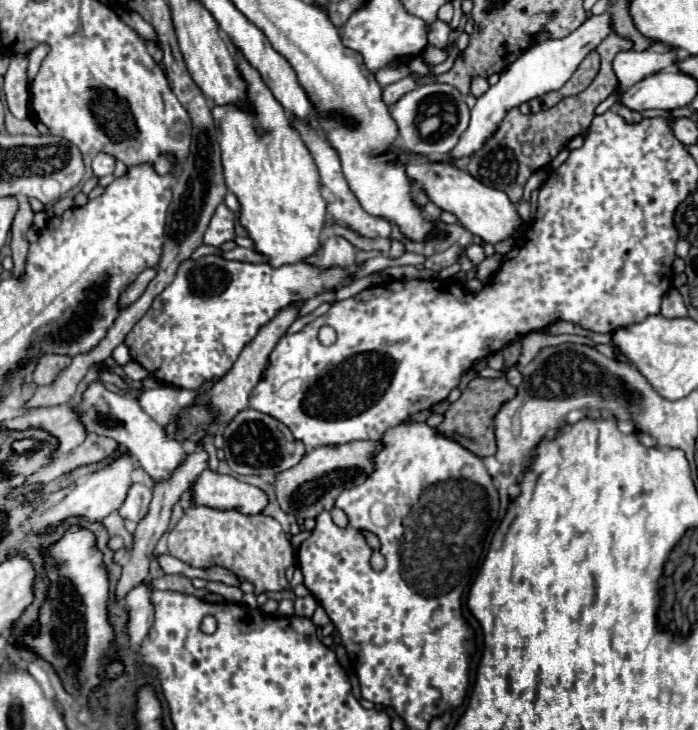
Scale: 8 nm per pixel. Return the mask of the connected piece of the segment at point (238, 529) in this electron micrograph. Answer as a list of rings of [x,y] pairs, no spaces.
[[[189,492],[179,500],[185,510],[185,516],[169,532],[169,554],[183,560],[195,568],[213,568],[223,566],[233,570],[241,580],[249,580],[255,586],[255,592],[279,592],[289,590],[291,584],[285,578],[285,570],[295,565],[296,554],[291,548],[287,534],[275,518],[255,514],[245,516],[235,510],[213,510],[203,506],[191,506]]]

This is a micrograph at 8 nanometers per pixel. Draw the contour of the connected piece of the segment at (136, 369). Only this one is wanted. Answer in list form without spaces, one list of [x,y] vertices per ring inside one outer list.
[[[134,360],[129,361],[124,367],[126,376],[135,381],[143,380],[149,372]]]

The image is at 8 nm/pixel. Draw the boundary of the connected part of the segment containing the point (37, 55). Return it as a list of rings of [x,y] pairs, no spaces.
[[[41,44],[39,48],[35,48],[35,50],[29,54],[29,66],[27,66],[27,80],[29,80],[29,82],[37,76],[39,66],[41,66],[45,54],[47,54],[47,46],[45,46],[45,44]]]

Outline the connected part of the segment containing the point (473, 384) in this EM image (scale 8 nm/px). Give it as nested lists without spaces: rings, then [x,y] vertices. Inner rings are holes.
[[[475,378],[469,382],[469,386],[463,390],[461,398],[449,406],[445,412],[445,420],[439,424],[439,432],[445,436],[451,436],[453,440],[459,440],[467,450],[475,452],[477,456],[485,458],[495,454],[495,434],[493,434],[493,418],[495,412],[501,408],[503,402],[507,402],[511,396],[515,396],[515,388],[505,378]]]

